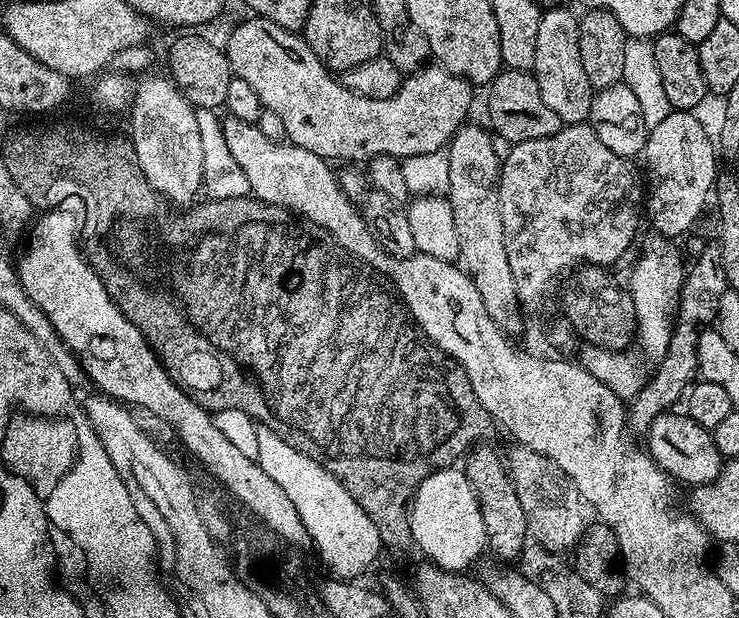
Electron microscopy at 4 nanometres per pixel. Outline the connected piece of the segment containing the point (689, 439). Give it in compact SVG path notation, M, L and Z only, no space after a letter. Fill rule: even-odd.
M669 410L650 426L646 441L646 451L662 471L668 473L673 481L681 485L695 486L697 484L712 484L720 476L722 457L718 446L714 446L714 438L709 429L698 426L687 414L675 416L676 412Z

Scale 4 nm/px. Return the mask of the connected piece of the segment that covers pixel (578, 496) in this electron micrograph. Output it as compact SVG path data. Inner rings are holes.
M513 443L511 447L506 452L508 475L518 494L522 514L526 514L529 537L550 553L564 554L567 548L568 551L575 549L580 535L588 529L590 523L590 509L582 494L570 478L561 475L558 480L557 469L550 458L530 450L524 444ZM556 476L560 484L556 484Z

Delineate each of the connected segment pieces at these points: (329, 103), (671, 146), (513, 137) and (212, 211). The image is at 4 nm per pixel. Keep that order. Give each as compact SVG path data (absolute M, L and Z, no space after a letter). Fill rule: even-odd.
M248 19L252 20L242 21L228 36L226 51L232 75L242 78L242 82L247 82L258 93L264 107L274 110L274 114L282 118L285 137L291 143L302 146L302 150L310 150L310 154L318 154L329 162L367 162L375 156L403 158L430 154L431 151L444 148L453 134L464 127L469 119L473 85L442 67L425 66L419 72L411 73L390 98L356 96L325 68L324 63L314 54L314 50L310 50L303 35L288 32L269 20Z
M673 110L665 121L649 129L647 146L642 153L646 166L646 218L657 235L677 238L688 231L710 198L718 175L715 143L692 112Z
M509 68L501 70L487 85L488 92L488 120L491 131L497 137L508 140L509 145L530 142L534 138L550 138L558 134L562 127L558 114L546 106L542 94L538 91L538 82L531 71L523 72Z
M48 124L45 128L20 128L11 133L3 141L4 152L2 158L6 162L6 170L10 170L10 178L14 178L14 182L20 187L20 192L26 194L26 198L30 198L33 209L36 210L56 210L67 200L76 199L78 203L84 207L84 220L82 216L82 223L78 228L78 243L85 256L88 257L88 263L91 264L92 269L98 274L98 278L102 278L102 286L106 286L106 290L110 294L113 302L120 307L122 314L126 314L126 318L130 318L130 322L134 322L134 326L138 326L138 330L148 340L149 346L156 352L157 358L160 359L164 369L168 371L168 377L174 383L187 391L188 395L206 409L213 411L222 411L227 408L234 410L242 410L246 414L250 414L252 419L256 421L257 425L264 425L282 438L283 442L288 443L294 450L301 451L302 454L308 455L318 462L329 471L350 492L350 494L357 500L358 506L366 512L366 514L373 520L374 526L377 527L378 534L380 535L381 542L385 549L392 552L404 552L407 548L413 547L412 531L410 530L410 522L408 521L408 514L413 496L415 496L418 486L437 468L451 468L462 457L465 457L469 452L473 451L488 435L491 434L492 428L494 429L494 421L489 416L488 411L482 406L482 402L478 402L478 398L474 394L474 386L470 386L470 378L466 378L466 370L462 370L462 366L458 366L458 362L454 362L454 358L450 358L441 350L440 347L433 340L428 339L423 332L416 326L416 321L413 320L411 314L403 303L390 291L390 284L381 273L377 272L375 268L370 267L364 261L354 258L349 254L345 248L338 246L338 242L333 238L329 232L322 230L316 224L311 224L310 221L305 220L302 216L297 216L295 212L288 212L285 208L279 208L273 204L267 204L261 200L256 199L255 196L249 194L242 197L226 198L225 200L209 199L208 204L197 203L195 206L187 209L188 217L180 216L175 220L174 217L168 213L169 205L166 203L163 196L159 192L154 191L150 186L150 182L146 182L146 174L142 174L142 166L138 166L138 154L134 150L131 139L127 135L124 136L103 136L100 132L91 132L88 128L79 128L76 124ZM160 240L164 240L164 257L160 260Z

